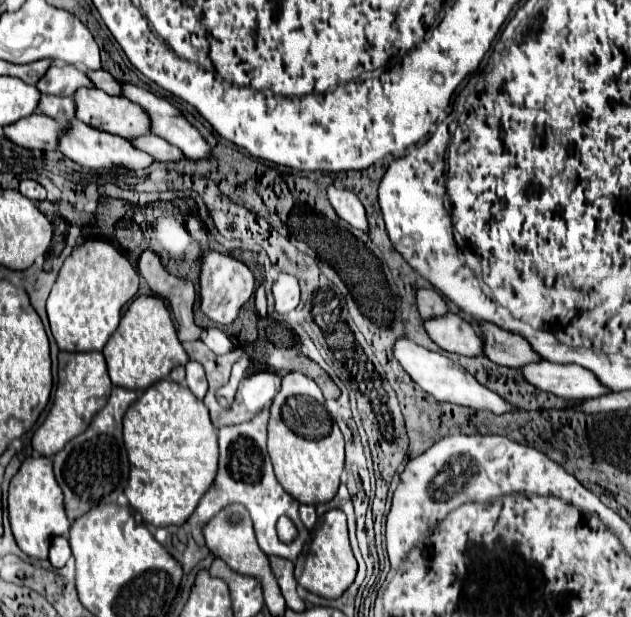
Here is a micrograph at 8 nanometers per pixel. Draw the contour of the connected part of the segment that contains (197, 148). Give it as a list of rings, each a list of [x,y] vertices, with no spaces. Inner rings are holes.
[[[122,84],[122,96],[126,96],[130,102],[140,104],[140,108],[146,110],[148,118],[152,118],[152,134],[176,144],[184,156],[206,158],[210,154],[210,148],[202,134],[192,124],[188,124],[180,110],[176,110],[164,98],[158,98],[134,84]]]

